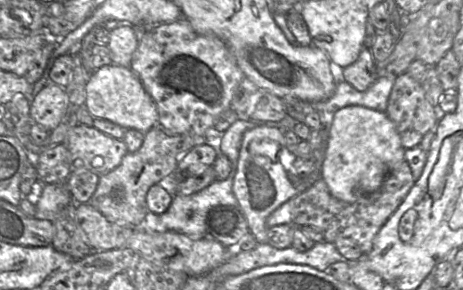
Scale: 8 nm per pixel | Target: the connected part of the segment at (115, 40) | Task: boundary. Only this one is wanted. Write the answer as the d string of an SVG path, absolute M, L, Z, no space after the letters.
M131 24L110 31L108 48L111 52L112 64L130 67L132 57L139 43L140 31Z

